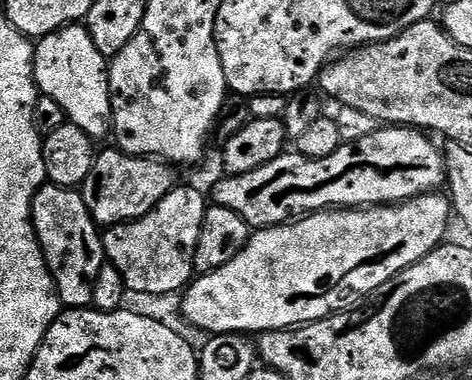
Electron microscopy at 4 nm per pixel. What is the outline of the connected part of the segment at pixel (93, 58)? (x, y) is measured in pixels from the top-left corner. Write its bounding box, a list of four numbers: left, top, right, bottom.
[33,24,113,139]

